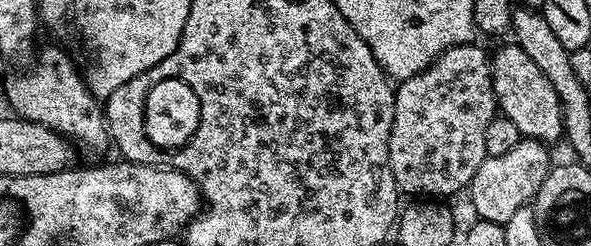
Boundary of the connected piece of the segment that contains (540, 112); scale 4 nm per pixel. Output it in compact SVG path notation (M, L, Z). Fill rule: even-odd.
M508 43L497 53L491 54L492 86L499 112L514 127L518 127L521 138L553 143L561 140L564 131L564 116L560 110L560 100L546 75L534 64L534 59L522 51L515 43Z

